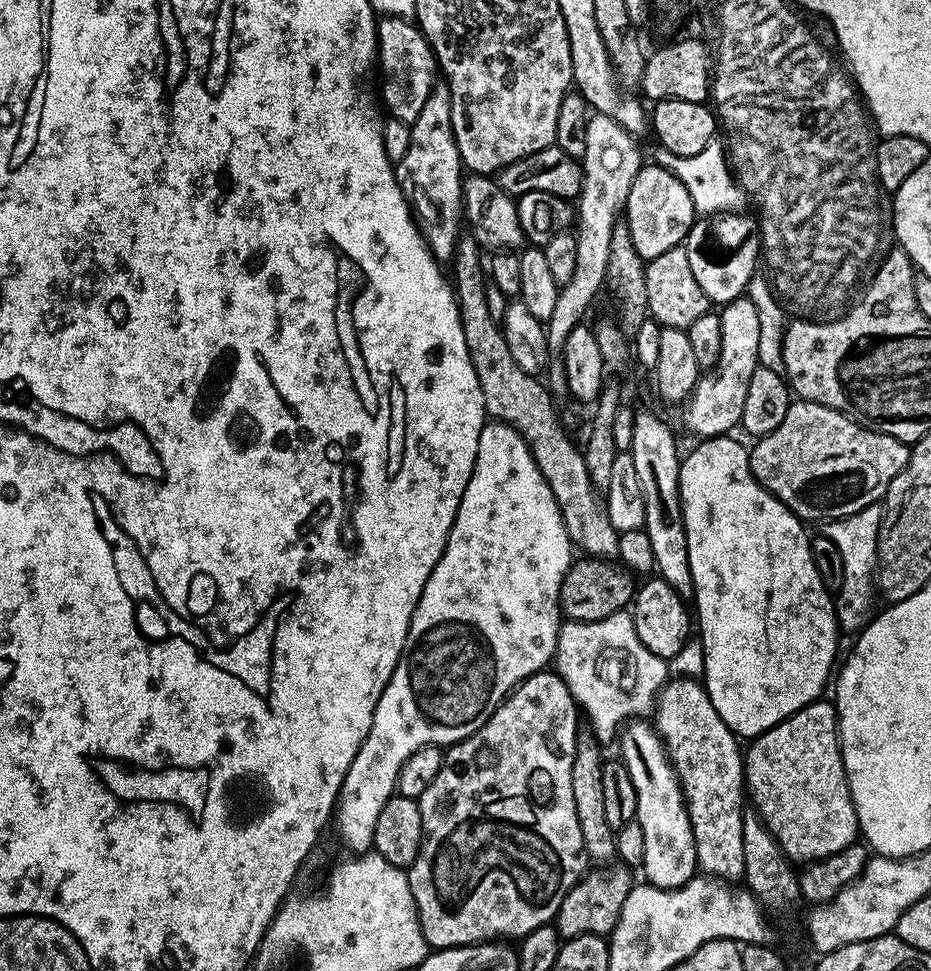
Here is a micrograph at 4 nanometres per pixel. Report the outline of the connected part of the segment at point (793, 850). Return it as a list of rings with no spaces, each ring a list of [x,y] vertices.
[[[821,698],[807,704],[790,718],[755,737],[749,748],[747,745],[744,756],[744,783],[751,807],[770,834],[774,834],[785,856],[793,862],[811,862],[833,856],[854,843],[858,836],[856,811],[840,753],[836,705],[829,701],[827,704],[826,700]]]

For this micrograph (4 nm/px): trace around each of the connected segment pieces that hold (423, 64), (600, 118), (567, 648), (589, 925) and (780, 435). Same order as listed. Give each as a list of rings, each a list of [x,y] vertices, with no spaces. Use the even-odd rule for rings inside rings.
[[[386,16],[376,26],[376,55],[378,72],[380,68],[381,84],[378,84],[378,96],[383,107],[404,126],[411,126],[422,114],[426,98],[430,98],[438,83],[438,65],[436,55],[428,45],[428,39],[411,19],[402,16]]]
[[[601,112],[589,115],[586,126],[586,150],[582,161],[584,177],[580,183],[578,219],[574,224],[578,263],[574,266],[574,274],[570,274],[570,282],[560,285],[554,314],[550,314],[550,318],[546,321],[549,355],[546,380],[551,391],[556,394],[560,391],[563,393],[567,389],[562,358],[566,338],[570,336],[570,330],[585,323],[584,315],[587,314],[588,307],[595,302],[600,287],[604,288],[608,279],[607,260],[610,256],[610,238],[616,222],[621,219],[622,211],[628,203],[630,186],[634,186],[634,178],[642,167],[640,148],[636,144],[639,144],[637,137],[630,135],[622,126],[618,126],[614,118]]]
[[[631,611],[615,612],[598,622],[561,623],[554,671],[566,682],[579,711],[588,715],[587,723],[601,746],[608,746],[611,740],[613,743],[625,722],[653,711],[657,696],[670,679],[668,668],[669,661],[650,654],[650,650],[642,646],[642,638],[638,638],[638,630],[634,630]]]
[[[613,862],[607,866],[596,866],[585,871],[580,881],[562,898],[562,906],[555,918],[555,926],[564,940],[573,940],[576,936],[594,934],[611,937],[614,926],[618,926],[618,914],[622,914],[622,905],[626,903],[626,894],[634,887],[633,869]]]
[[[799,398],[793,399],[790,410],[786,410],[782,426],[759,437],[753,444],[756,445],[751,445],[748,461],[754,478],[771,496],[779,498],[804,522],[841,520],[850,514],[858,514],[858,510],[866,506],[880,504],[888,493],[890,482],[894,482],[896,475],[906,466],[910,451],[909,445],[903,444],[898,438],[863,428],[861,424],[855,424],[849,416],[830,406]]]

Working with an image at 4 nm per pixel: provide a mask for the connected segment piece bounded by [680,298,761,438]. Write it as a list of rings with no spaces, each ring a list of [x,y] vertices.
[[[741,298],[723,305],[719,309],[720,317],[720,353],[716,356],[716,363],[711,365],[697,380],[694,390],[683,401],[680,412],[680,424],[688,432],[693,432],[696,438],[722,436],[731,433],[742,418],[742,406],[746,406],[746,389],[750,386],[750,378],[754,378],[754,370],[761,367],[758,358],[758,310],[754,310],[754,302]]]

